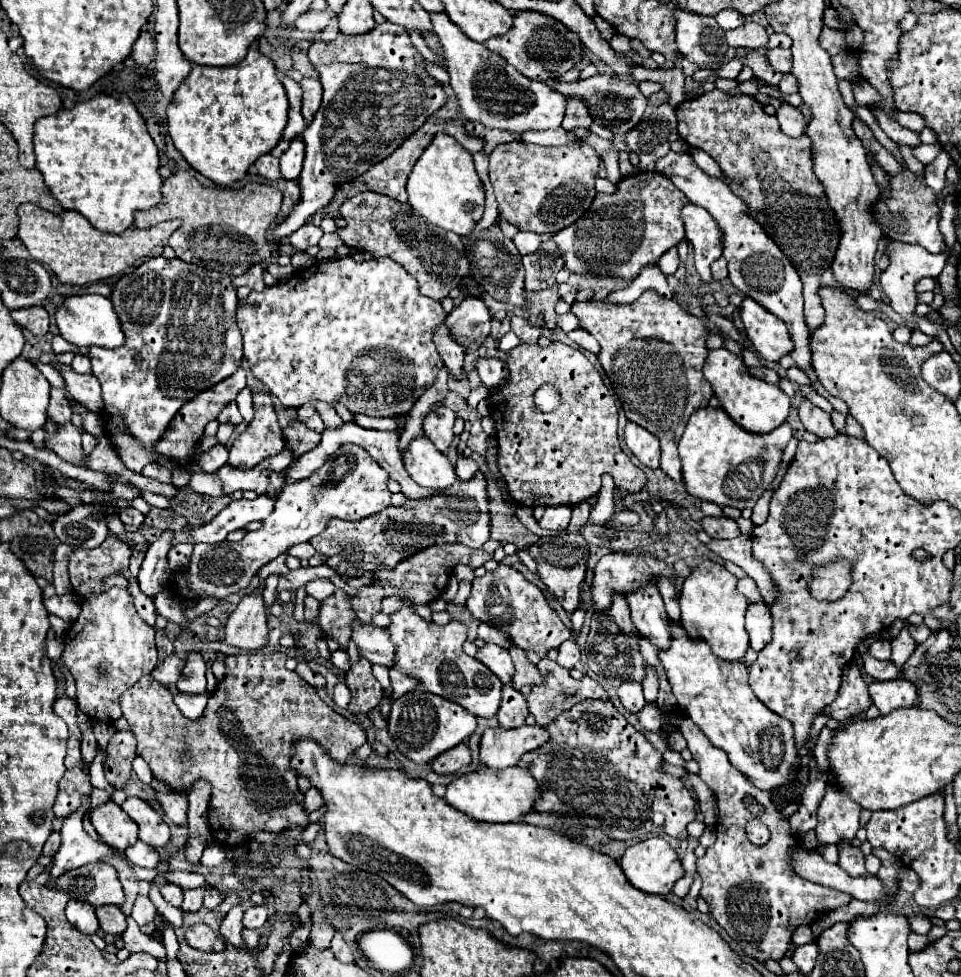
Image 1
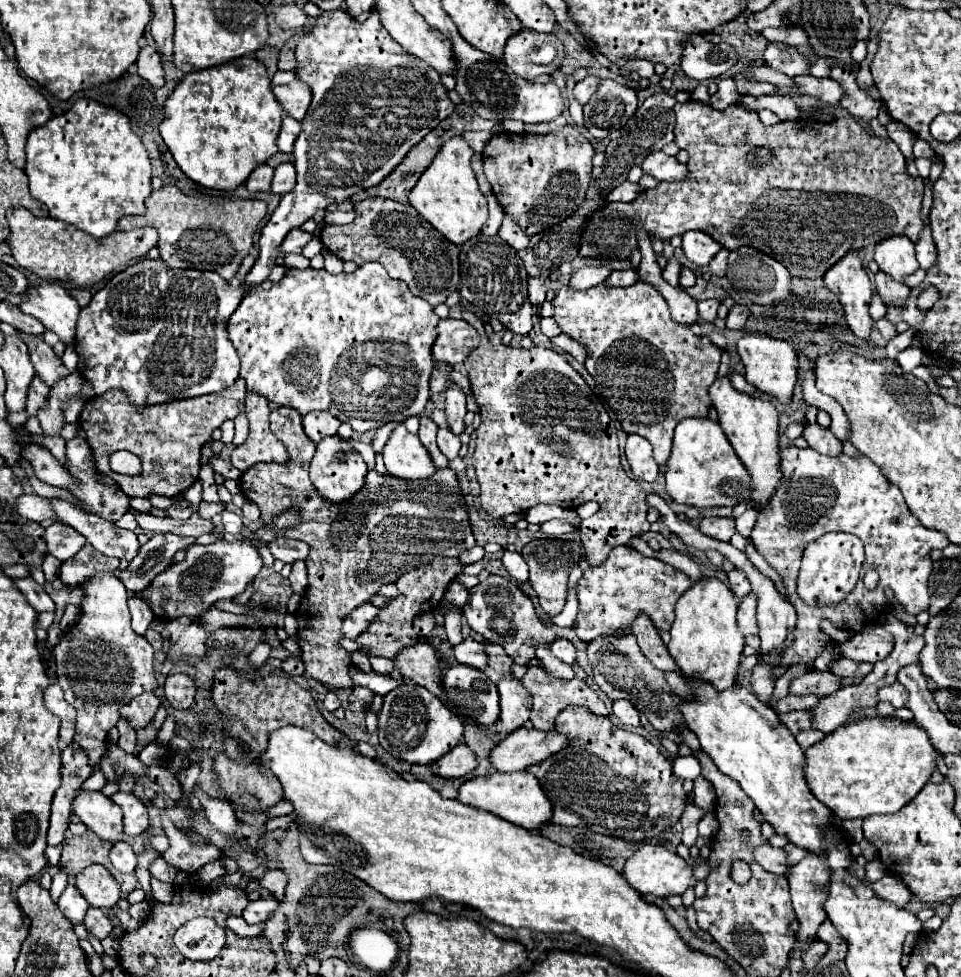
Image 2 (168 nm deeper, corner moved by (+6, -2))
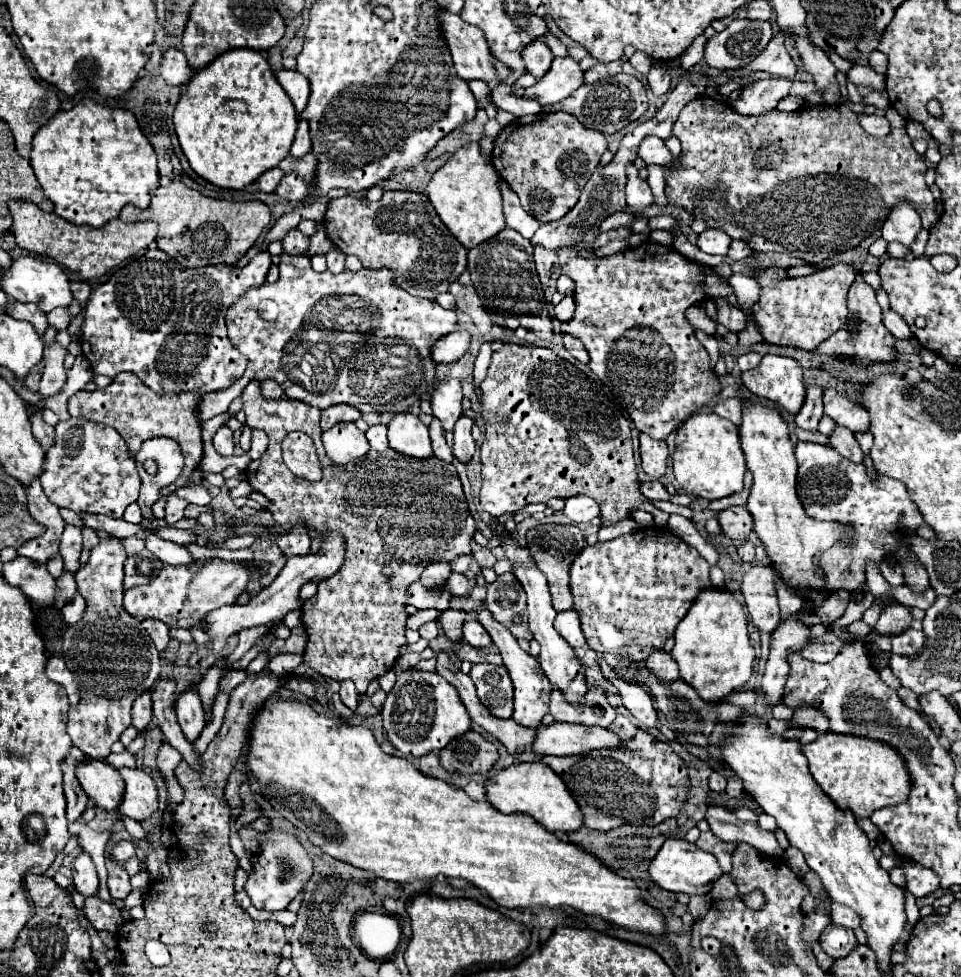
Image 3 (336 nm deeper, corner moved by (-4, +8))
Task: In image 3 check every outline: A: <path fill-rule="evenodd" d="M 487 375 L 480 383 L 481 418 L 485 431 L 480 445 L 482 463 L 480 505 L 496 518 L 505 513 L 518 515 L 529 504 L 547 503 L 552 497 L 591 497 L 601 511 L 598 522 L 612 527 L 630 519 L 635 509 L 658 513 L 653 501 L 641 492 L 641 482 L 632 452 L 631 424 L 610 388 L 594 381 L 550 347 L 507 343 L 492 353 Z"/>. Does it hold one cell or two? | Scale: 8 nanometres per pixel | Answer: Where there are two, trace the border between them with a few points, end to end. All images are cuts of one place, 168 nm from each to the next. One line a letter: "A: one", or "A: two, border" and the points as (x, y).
A: one

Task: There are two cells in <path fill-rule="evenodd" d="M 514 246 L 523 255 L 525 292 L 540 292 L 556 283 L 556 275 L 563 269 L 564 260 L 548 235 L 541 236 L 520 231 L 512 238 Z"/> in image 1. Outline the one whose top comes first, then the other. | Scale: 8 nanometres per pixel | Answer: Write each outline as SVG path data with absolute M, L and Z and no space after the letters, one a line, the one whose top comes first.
M520 231L512 240L520 255L533 255L540 250L542 236L529 231Z
M548 235L542 237L539 252L525 255L521 264L525 270L525 292L540 292L556 283L556 275L563 269L564 260Z

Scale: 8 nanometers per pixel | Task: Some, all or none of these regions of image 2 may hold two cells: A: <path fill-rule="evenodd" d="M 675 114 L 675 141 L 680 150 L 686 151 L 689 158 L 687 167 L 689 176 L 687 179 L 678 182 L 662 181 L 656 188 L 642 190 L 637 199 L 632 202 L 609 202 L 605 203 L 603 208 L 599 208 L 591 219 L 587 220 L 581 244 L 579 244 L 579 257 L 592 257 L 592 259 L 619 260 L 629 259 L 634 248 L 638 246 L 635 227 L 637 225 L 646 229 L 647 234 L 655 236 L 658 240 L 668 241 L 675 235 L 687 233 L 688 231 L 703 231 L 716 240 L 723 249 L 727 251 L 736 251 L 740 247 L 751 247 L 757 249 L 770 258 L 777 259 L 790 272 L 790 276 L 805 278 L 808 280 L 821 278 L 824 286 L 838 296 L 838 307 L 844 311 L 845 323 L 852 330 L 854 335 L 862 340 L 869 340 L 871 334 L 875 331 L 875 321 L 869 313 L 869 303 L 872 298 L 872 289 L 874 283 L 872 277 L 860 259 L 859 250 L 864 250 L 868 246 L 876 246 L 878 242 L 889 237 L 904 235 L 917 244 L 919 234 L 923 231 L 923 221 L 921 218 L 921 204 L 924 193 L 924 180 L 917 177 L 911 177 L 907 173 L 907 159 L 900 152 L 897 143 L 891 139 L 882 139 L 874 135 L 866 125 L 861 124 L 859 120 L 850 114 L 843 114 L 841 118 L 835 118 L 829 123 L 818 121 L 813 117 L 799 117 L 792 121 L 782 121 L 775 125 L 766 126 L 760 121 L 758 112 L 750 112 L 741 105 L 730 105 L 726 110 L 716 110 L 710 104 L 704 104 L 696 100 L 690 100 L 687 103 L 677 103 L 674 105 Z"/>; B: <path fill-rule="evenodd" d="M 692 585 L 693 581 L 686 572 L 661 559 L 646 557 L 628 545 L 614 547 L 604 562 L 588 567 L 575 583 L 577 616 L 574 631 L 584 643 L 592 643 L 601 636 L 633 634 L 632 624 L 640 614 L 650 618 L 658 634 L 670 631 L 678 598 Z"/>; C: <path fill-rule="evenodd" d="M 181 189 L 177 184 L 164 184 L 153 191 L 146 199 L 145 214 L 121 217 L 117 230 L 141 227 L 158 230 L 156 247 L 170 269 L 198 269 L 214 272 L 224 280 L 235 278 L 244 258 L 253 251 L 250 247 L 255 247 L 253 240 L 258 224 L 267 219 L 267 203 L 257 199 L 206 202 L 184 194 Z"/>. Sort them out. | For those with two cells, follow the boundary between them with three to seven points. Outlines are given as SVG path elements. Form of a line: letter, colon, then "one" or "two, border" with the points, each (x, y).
A: two, border (858, 250), (855, 249), (848, 252), (822, 278)
B: one
C: one

